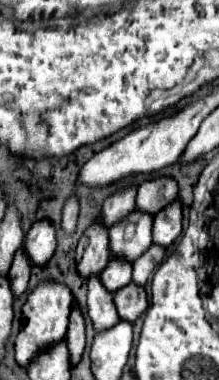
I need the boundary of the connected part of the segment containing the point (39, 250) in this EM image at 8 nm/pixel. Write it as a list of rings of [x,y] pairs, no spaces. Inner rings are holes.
[[[47,218],[35,222],[31,226],[31,230],[25,234],[23,246],[33,264],[39,264],[39,266],[45,264],[57,248],[57,230],[55,230],[53,222]]]

